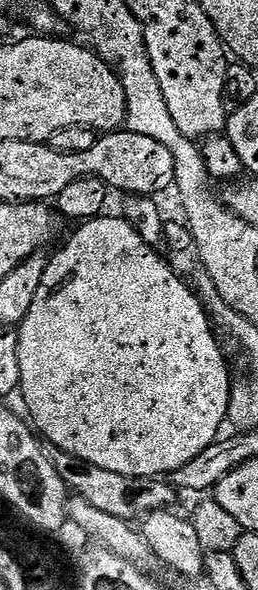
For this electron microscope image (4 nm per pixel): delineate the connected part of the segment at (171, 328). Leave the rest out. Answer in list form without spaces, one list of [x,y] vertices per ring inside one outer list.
[[[99,217],[97,219],[88,219],[81,224],[82,227],[58,252],[53,256],[49,256],[49,263],[44,269],[43,280],[40,281],[40,289],[36,291],[36,297],[33,298],[32,307],[28,310],[28,315],[24,317],[21,326],[17,328],[18,340],[20,341],[20,396],[26,402],[25,414],[28,416],[29,422],[36,428],[37,434],[43,440],[52,445],[56,445],[60,449],[64,449],[64,453],[68,453],[77,462],[91,463],[92,465],[100,465],[100,469],[108,469],[108,473],[120,473],[124,477],[136,477],[137,479],[153,479],[159,477],[173,476],[174,471],[180,469],[182,465],[188,465],[188,461],[192,461],[194,457],[200,457],[200,453],[204,453],[204,449],[208,449],[208,445],[212,445],[223,434],[222,425],[227,422],[229,413],[229,399],[232,388],[232,380],[230,381],[230,367],[226,364],[226,359],[222,356],[222,347],[218,344],[215,328],[212,326],[211,318],[208,316],[206,309],[203,307],[198,296],[195,294],[193,286],[189,282],[186,283],[181,274],[170,267],[167,260],[163,258],[159,252],[144,243],[143,237],[140,237],[138,227],[130,224],[126,219],[106,219],[107,217]]]

